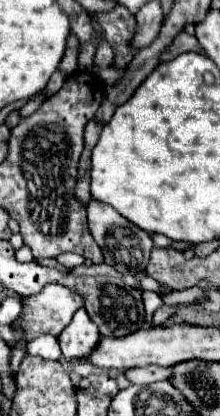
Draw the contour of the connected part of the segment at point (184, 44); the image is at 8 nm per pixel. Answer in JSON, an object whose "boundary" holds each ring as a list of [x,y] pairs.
{"boundary":[[[181,32],[181,34],[177,34],[177,36],[173,38],[171,46],[167,46],[167,50],[163,52],[163,58],[161,58],[161,60],[171,60],[171,58],[175,58],[175,56],[179,56],[181,52],[187,52],[187,50],[191,50],[191,52],[201,52],[201,46],[199,46],[199,42],[197,42],[195,36],[187,34],[187,32]]]}

